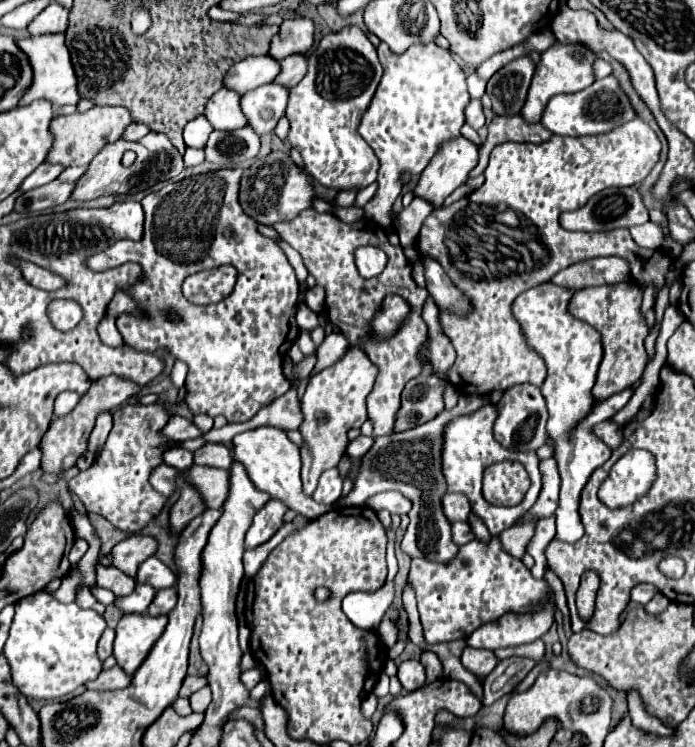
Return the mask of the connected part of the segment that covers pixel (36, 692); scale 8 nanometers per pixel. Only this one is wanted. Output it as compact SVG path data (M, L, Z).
M36 592L16 602L16 614L10 628L10 636L4 646L4 654L12 668L14 686L26 696L36 700L52 700L66 702L72 695L86 690L84 684L92 678L98 678L102 672L102 662L96 654L96 644L106 628L106 620L96 610L82 610L76 604L62 604L54 600L48 592Z

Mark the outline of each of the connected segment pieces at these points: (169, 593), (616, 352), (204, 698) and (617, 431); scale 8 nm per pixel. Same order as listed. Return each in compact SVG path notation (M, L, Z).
M164 588L164 590L158 590L150 608L148 608L148 614L150 616L160 616L160 614L168 614L174 606L176 606L176 600L178 600L178 594L176 594L176 588Z
M634 282L584 288L576 292L570 302L572 314L580 320L586 320L602 336L604 356L598 368L594 390L592 390L594 398L598 400L612 396L616 392L622 392L624 388L636 386L644 372L644 366L648 362L648 354L644 348L644 338L648 334L648 328L640 316L640 304L642 304L642 290Z
M204 686L200 690L196 690L192 696L190 696L190 706L194 712L206 712L208 704L212 702L212 694L210 694L210 688Z
M606 420L602 424L596 424L596 436L602 438L602 442L610 448L610 450L616 450L620 446L620 440L622 440L622 426L616 424L614 420Z

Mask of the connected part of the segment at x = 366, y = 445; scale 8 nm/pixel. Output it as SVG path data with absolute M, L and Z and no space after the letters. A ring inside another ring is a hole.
M360 435L348 444L346 454L352 459L359 459L371 448L373 443L373 438Z

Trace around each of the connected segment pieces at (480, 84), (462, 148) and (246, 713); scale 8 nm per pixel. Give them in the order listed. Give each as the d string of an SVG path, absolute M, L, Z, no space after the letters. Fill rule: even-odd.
M476 74L468 76L468 92L472 98L482 98L486 92L486 82L480 80Z
M456 136L440 144L440 152L430 160L428 168L420 174L416 196L426 198L436 208L444 198L466 182L468 172L478 164L478 148L464 136Z
M245 705L236 709L230 714L229 719L236 718L246 718L250 720L255 726L257 726L258 729L264 729L264 722L261 713L256 707Z

